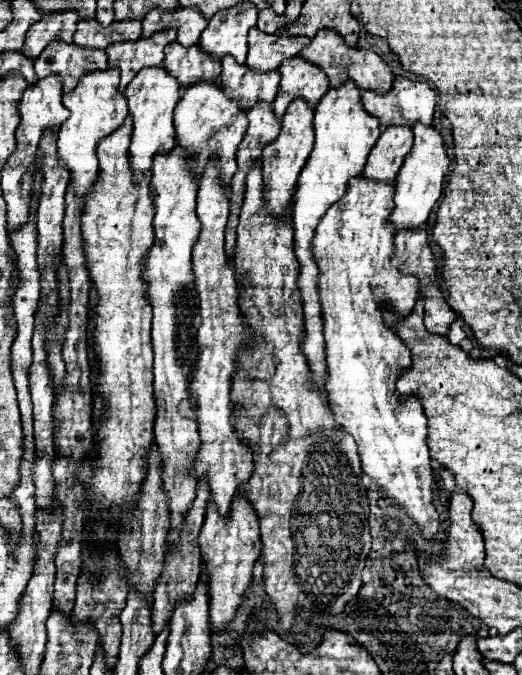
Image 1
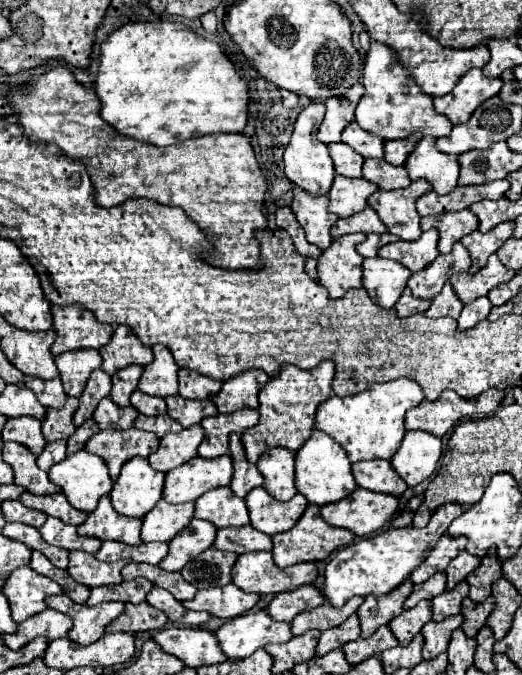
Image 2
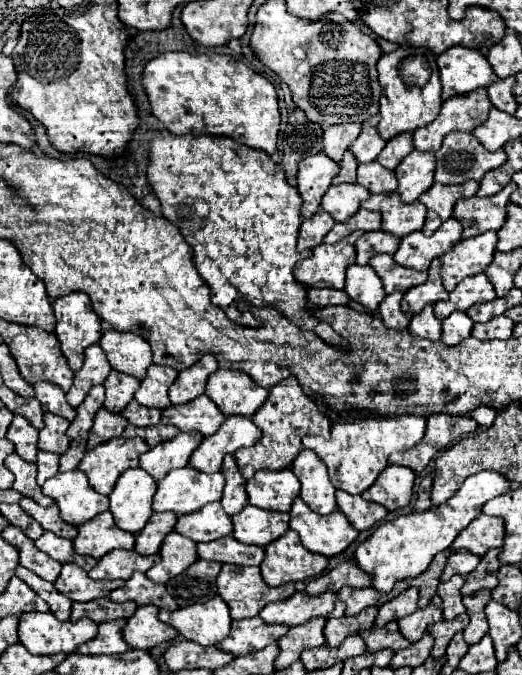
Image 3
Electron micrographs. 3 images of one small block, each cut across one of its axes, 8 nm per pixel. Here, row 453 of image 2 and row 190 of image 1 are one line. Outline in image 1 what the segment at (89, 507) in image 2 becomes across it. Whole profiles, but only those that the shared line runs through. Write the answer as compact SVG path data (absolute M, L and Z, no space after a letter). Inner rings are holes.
M108 68L108 70L94 70L80 78L78 86L64 94L62 100L70 110L70 118L62 122L58 130L58 156L64 162L64 168L74 178L74 188L80 198L80 206L84 208L84 198L90 192L90 186L96 182L98 176L98 158L96 158L96 146L100 138L114 132L118 126L122 126L128 106L126 96L118 90L118 74L120 70Z

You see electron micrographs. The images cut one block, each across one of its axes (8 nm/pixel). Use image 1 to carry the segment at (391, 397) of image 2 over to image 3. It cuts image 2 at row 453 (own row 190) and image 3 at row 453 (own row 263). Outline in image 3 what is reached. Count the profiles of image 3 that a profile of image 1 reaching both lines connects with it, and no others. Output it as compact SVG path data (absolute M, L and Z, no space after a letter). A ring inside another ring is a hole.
M388 416L388 418L362 418L354 422L338 422L332 426L332 434L328 440L320 436L304 436L304 448L314 450L322 462L328 466L328 474L332 484L338 490L346 490L350 494L362 494L368 490L378 474L388 466L388 456L398 450L408 450L416 446L426 430L424 416Z

